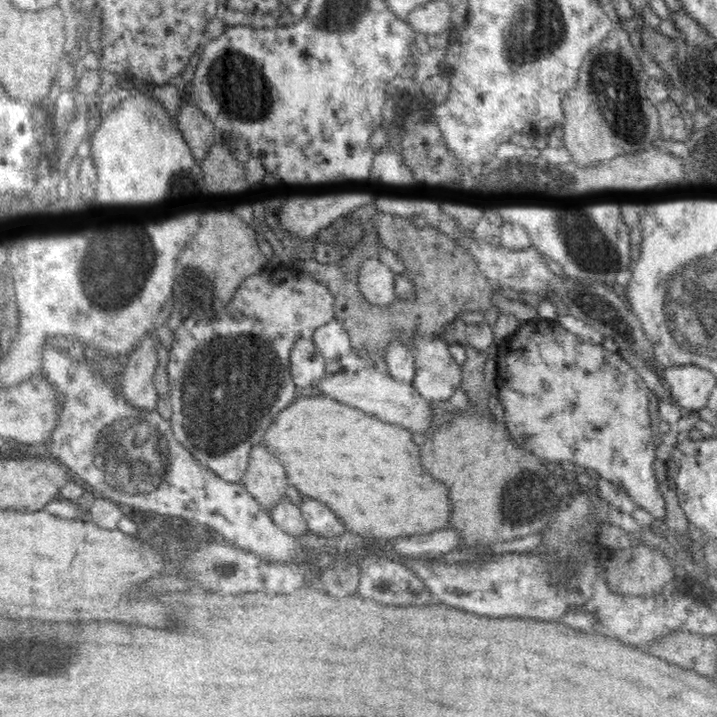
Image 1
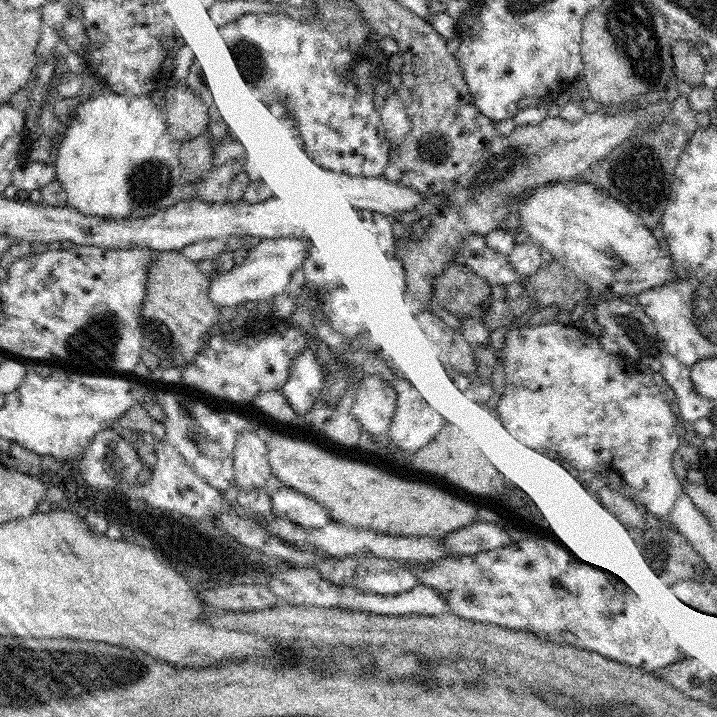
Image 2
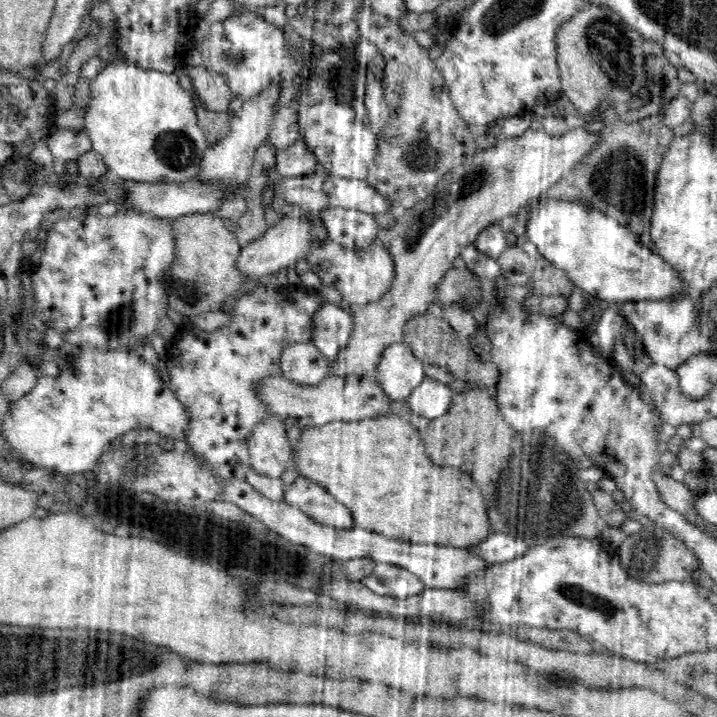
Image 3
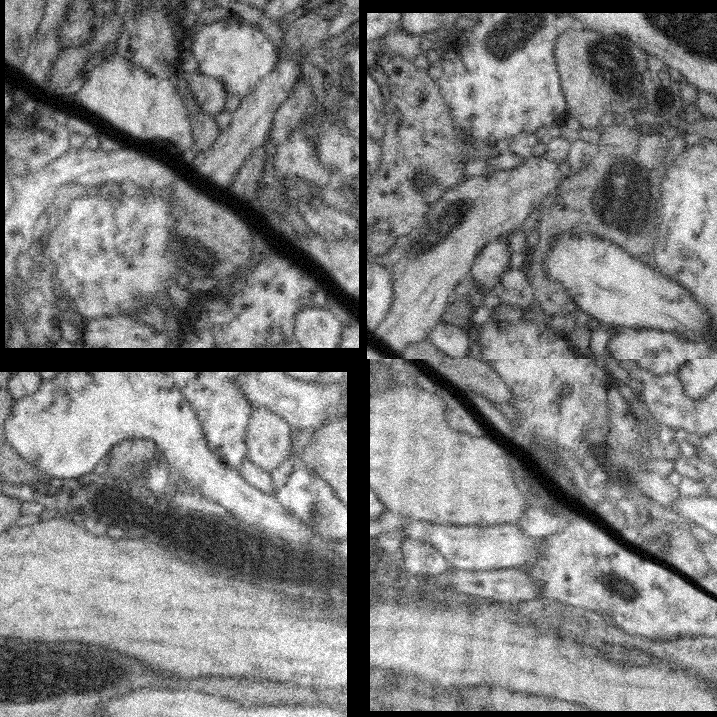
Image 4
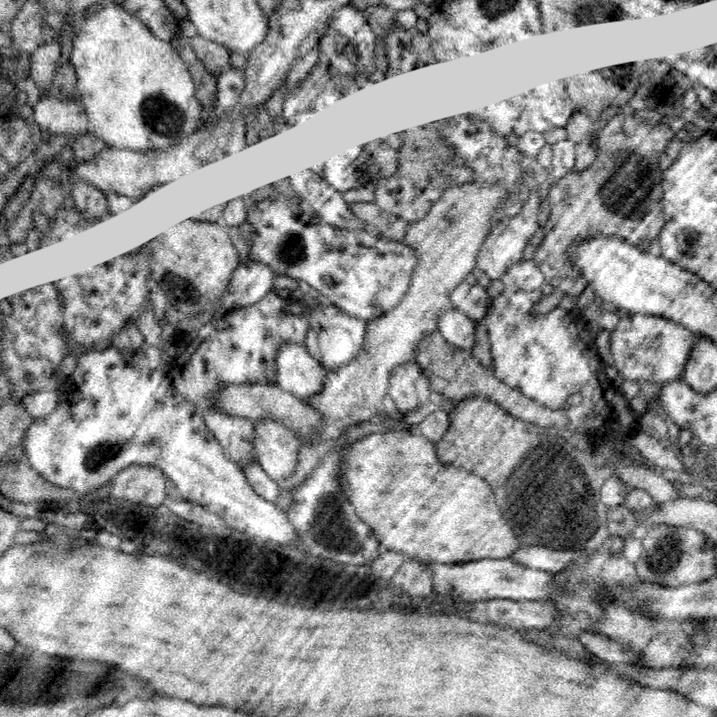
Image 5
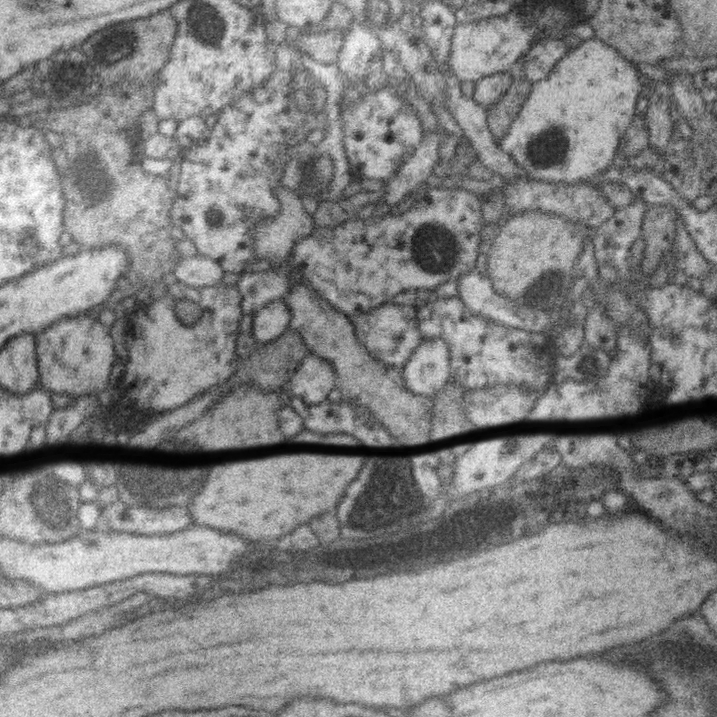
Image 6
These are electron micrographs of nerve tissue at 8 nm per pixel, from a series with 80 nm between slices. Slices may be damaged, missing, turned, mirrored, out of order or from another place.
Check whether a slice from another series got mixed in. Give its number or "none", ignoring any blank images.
none

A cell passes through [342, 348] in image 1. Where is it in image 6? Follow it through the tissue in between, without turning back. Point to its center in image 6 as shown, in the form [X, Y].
[389, 333]

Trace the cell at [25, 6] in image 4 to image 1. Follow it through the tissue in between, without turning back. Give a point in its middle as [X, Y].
[23, 50]

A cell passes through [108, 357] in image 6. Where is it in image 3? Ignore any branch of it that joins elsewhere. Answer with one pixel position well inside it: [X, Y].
[714, 221]

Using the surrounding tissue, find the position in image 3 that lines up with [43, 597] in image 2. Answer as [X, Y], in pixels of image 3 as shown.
[60, 589]

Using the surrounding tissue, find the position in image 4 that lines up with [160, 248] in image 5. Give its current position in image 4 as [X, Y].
[174, 203]

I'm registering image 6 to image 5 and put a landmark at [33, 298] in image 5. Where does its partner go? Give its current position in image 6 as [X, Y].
[689, 301]

